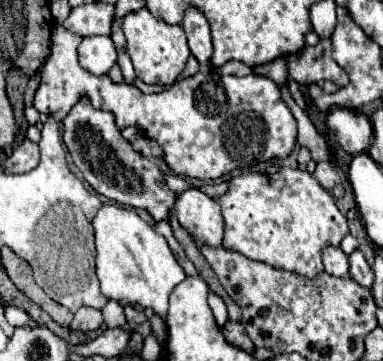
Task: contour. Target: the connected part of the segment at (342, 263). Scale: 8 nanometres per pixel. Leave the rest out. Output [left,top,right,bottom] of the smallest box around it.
[323,247,349,277]

